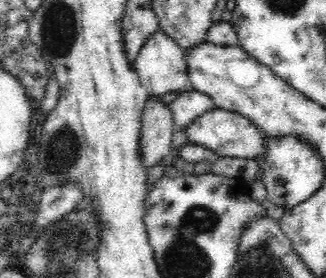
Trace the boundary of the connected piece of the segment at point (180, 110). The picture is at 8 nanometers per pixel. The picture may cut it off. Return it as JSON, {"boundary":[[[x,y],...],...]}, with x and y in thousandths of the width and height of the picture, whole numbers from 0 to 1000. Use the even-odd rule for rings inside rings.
{"boundary":[[[592,317],[549,327],[521,378],[537,468],[567,460],[592,432],[660,388],[653,360],[635,338]]]}

